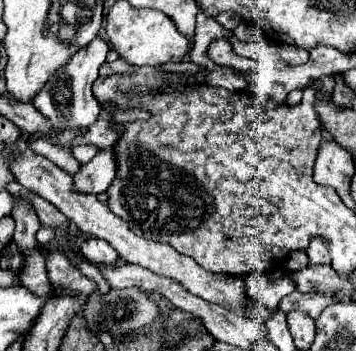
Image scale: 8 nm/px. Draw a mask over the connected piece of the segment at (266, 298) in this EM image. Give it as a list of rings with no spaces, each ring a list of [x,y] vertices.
[[[285,270],[285,276],[269,282],[263,274],[249,274],[245,278],[245,284],[247,284],[247,294],[257,300],[261,306],[269,306],[269,308],[277,308],[277,304],[281,302],[283,296],[291,294],[293,290],[297,290],[293,286],[293,278],[291,278],[291,270]]]

